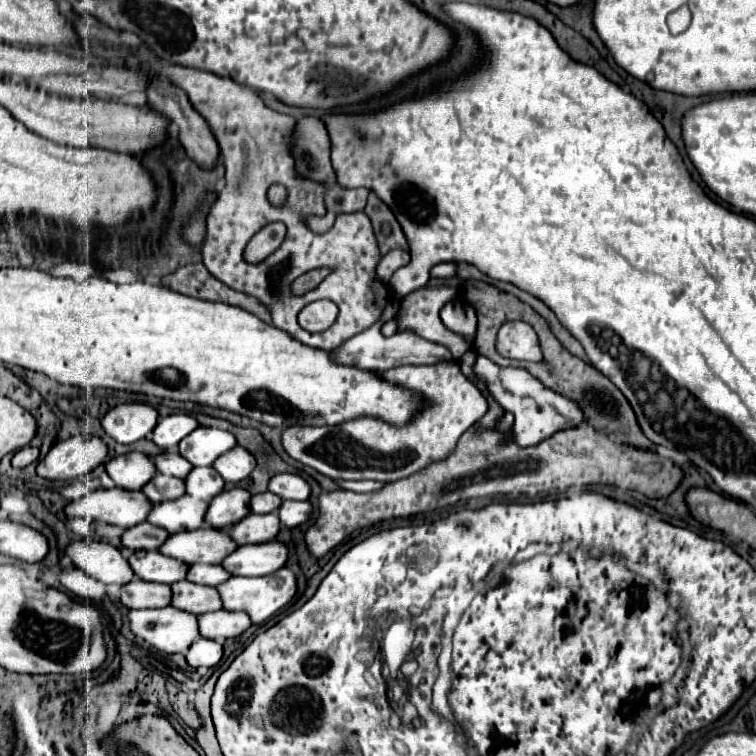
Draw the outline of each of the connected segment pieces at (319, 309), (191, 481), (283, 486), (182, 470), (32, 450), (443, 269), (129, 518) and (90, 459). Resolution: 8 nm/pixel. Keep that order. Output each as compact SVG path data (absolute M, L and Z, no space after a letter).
M316 301L306 305L299 315L298 323L306 331L319 332L319 325L332 325L336 319L338 307L332 301Z
M196 467L186 477L186 493L204 501L212 501L224 489L224 485L224 479L216 475L214 467Z
M280 473L270 479L268 491L280 495L282 499L294 499L294 501L306 501L310 497L310 485L294 473Z
M164 451L164 453L160 453L160 455L154 457L154 463L156 463L156 467L158 467L160 473L182 477L182 479L192 469L192 463L184 461L178 451Z
M24 447L24 449L20 449L12 457L12 465L14 467L26 467L26 465L34 463L38 459L38 455L40 455L40 449L36 449L36 447Z
M438 263L432 269L432 277L454 277L456 275L456 263Z
M114 487L92 491L82 499L68 503L64 511L68 519L92 517L100 519L102 523L128 529L146 521L148 511L152 511L152 503L144 499L142 491L124 491L120 487Z
M70 437L58 441L36 471L44 479L76 479L96 469L106 459L106 453L108 447L100 437Z

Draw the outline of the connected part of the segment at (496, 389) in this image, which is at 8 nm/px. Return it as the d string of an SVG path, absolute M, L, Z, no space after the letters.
M478 355L476 379L484 381L486 391L492 393L492 399L496 399L496 403L500 403L504 411L510 411L516 417L514 429L512 429L514 433L510 439L504 439L504 443L512 441L520 447L530 447L548 439L556 431L584 425L584 415L580 415L580 407L576 407L572 399L564 399L560 393L544 387L544 383L540 383L540 379L530 375L528 371L512 369L512 367L496 367L496 363Z

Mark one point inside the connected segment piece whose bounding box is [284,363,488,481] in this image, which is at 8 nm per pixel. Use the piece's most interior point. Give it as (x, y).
(364, 448)

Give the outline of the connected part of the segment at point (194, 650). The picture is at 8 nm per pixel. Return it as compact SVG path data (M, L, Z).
M198 637L186 655L190 667L202 667L202 665L214 667L220 659L222 659L222 645L204 637Z

